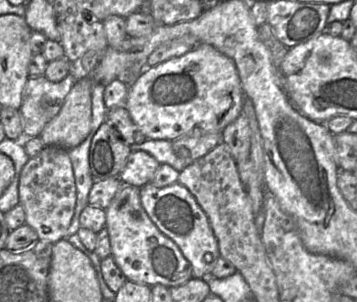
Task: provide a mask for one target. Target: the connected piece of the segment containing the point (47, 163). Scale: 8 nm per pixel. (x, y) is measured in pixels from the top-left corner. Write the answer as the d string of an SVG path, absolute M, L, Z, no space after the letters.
M45 146L22 168L19 179L19 204L25 210L25 224L36 231L39 240L54 244L67 239L67 230L72 223L76 201L76 185L69 150Z

